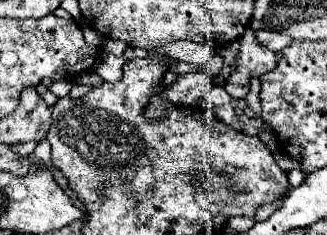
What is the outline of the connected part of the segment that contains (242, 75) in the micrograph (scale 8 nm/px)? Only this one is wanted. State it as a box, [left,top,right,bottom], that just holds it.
[226,30,276,98]

